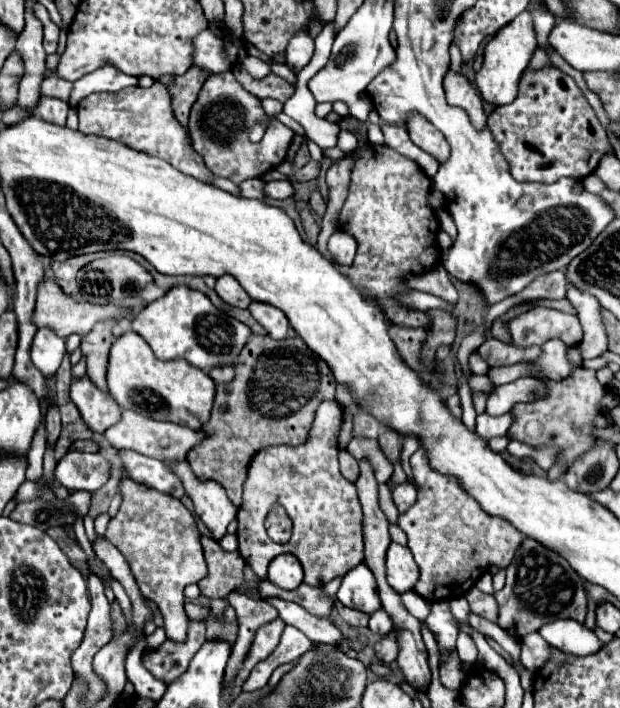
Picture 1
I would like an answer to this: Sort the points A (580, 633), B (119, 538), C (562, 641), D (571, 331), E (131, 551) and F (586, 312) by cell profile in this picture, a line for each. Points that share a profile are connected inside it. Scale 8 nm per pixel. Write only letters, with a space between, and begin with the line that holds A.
A C
B E
D
F

